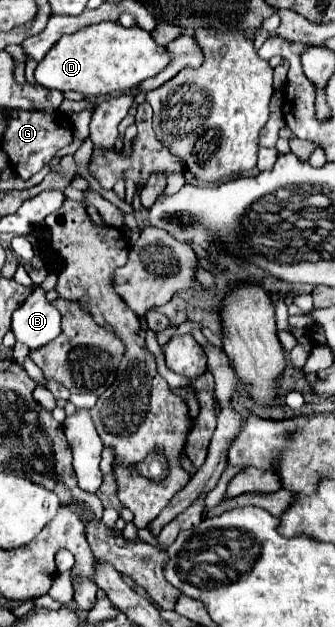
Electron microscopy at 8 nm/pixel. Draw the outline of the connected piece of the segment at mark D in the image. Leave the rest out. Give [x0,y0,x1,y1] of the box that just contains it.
[35,21,171,97]

